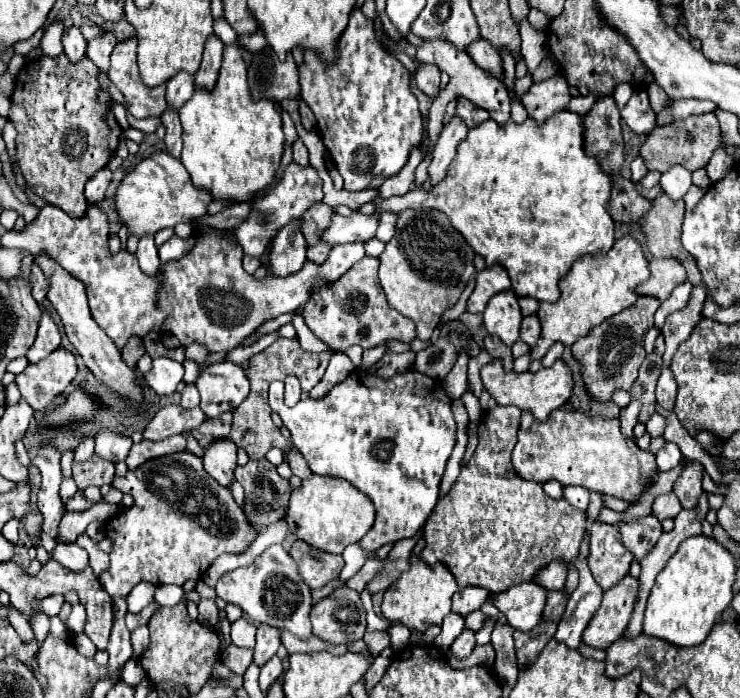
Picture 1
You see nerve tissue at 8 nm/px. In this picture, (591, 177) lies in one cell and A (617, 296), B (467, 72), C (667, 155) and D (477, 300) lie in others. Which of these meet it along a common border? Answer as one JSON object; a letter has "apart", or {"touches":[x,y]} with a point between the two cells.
{"A":{"touches":[569,270]},"B":{"touches":[500,123]},"C":"apart","D":{"touches":[505,269]}}

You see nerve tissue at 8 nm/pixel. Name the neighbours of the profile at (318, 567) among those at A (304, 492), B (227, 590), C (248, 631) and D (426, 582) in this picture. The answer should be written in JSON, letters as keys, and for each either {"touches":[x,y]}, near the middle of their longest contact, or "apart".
{"A":{"touches":[317,547]},"B":{"touches":[298,571]},"C":"apart","D":"apart"}

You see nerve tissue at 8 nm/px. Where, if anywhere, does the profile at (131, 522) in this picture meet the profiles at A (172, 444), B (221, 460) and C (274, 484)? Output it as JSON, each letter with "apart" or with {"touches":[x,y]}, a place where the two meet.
{"A":{"touches":[157,457]},"B":{"touches":[212,475]},"C":{"touches":[247,520]}}

